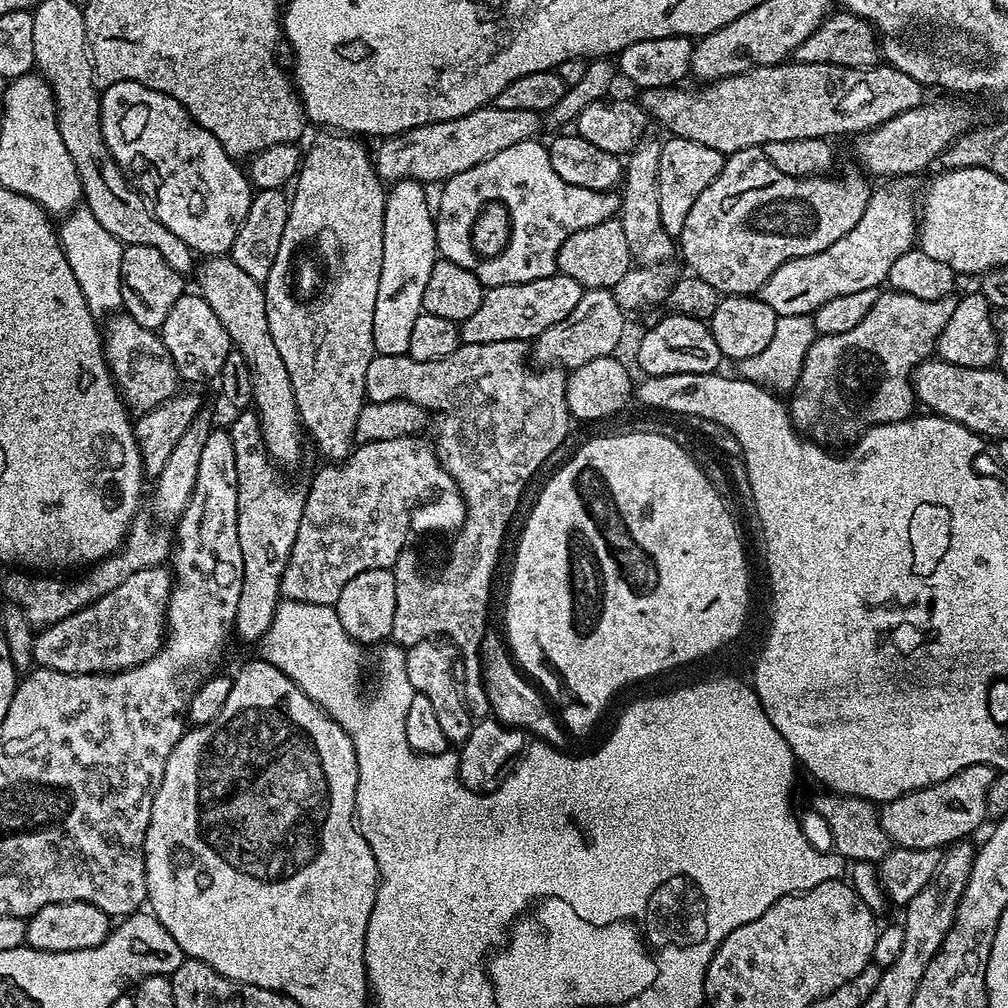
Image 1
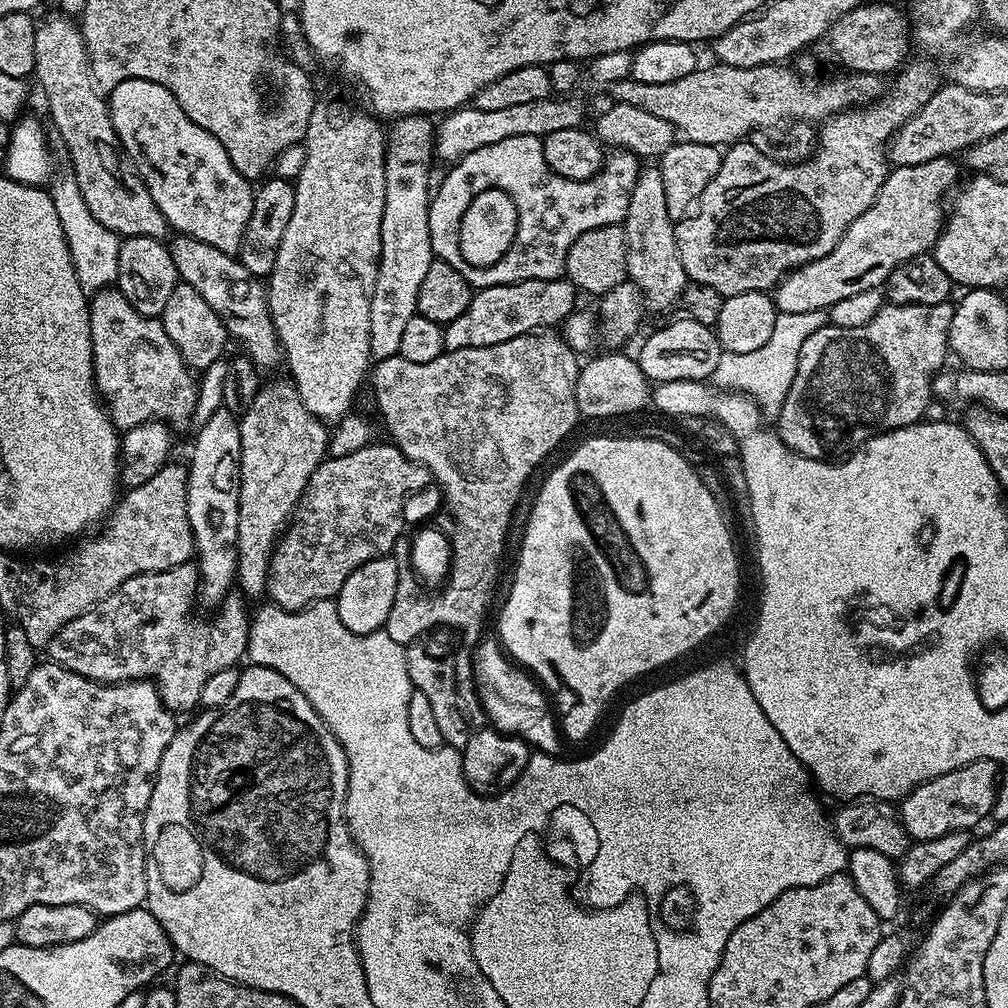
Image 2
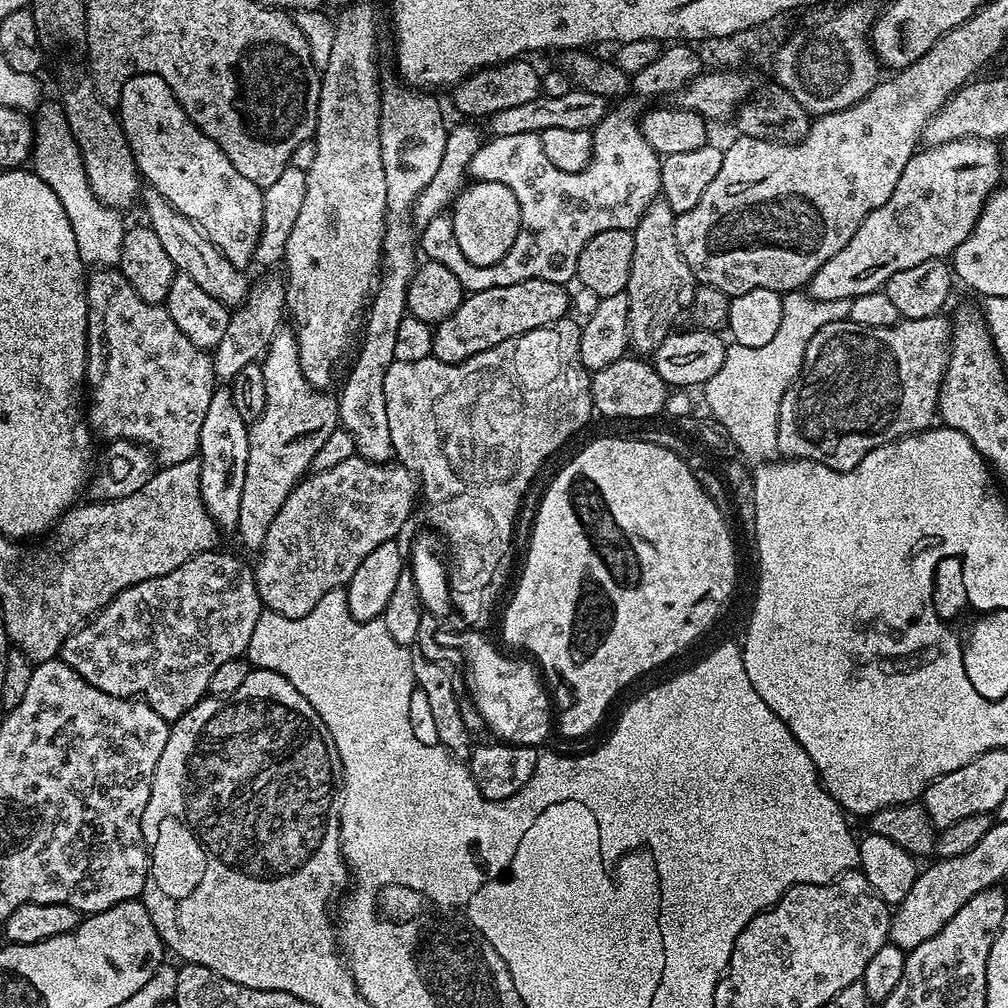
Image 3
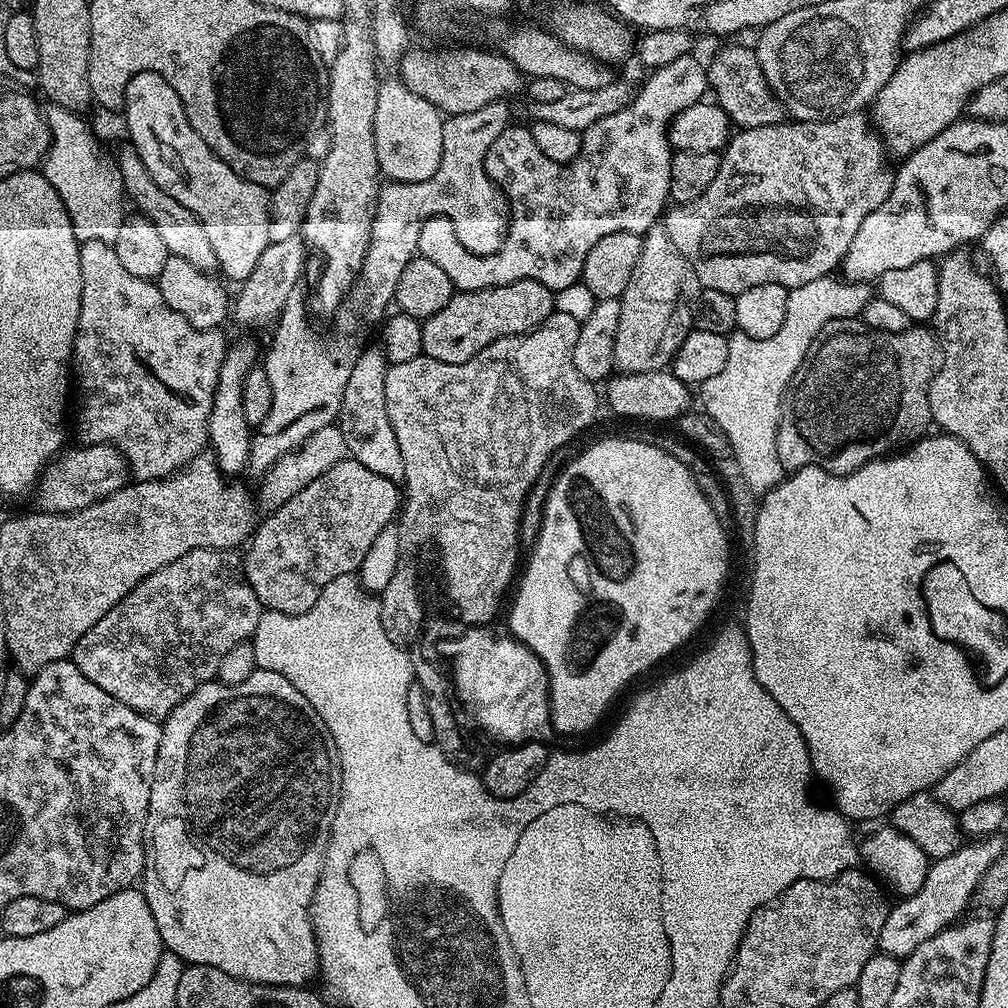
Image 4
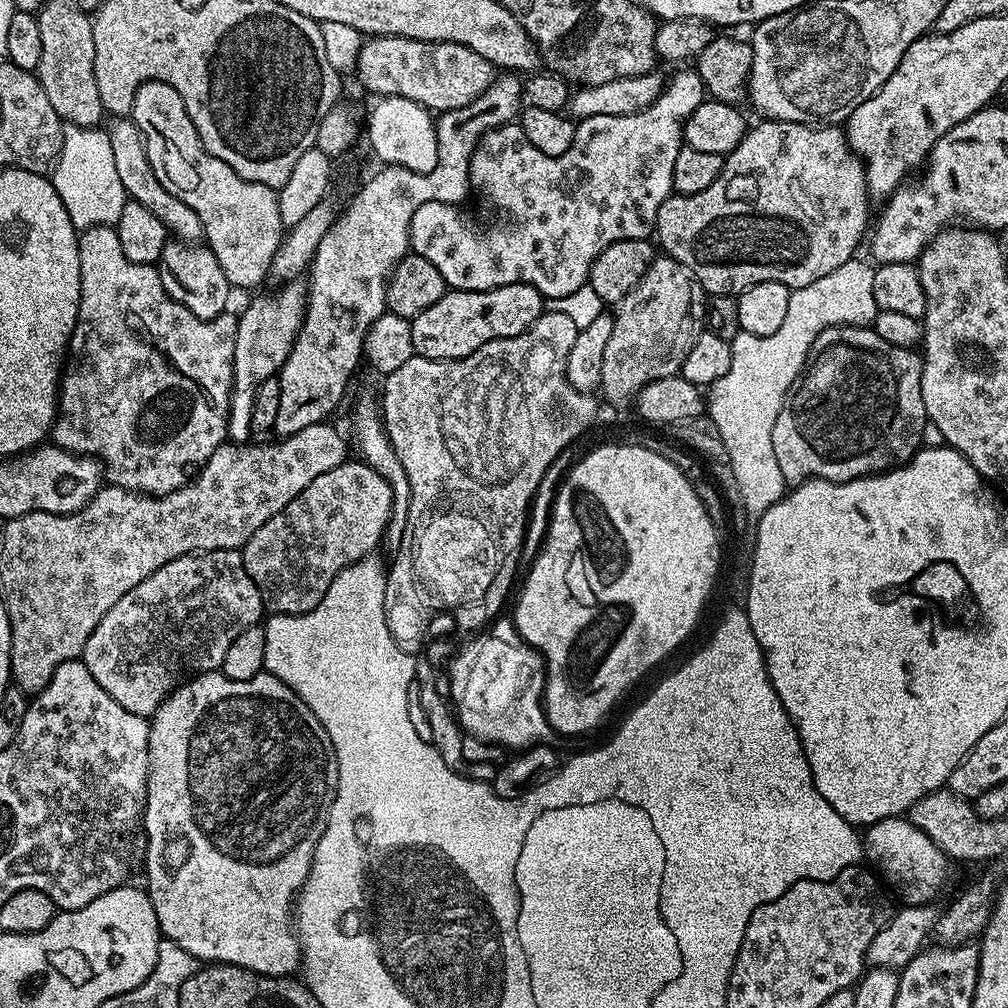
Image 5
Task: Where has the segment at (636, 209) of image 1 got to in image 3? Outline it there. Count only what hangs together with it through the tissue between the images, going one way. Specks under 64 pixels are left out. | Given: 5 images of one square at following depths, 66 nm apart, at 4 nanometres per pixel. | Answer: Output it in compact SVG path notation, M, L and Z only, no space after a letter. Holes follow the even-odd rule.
M663 198L652 201L644 217L631 229L634 238L634 258L630 262L630 278L626 295L628 297L628 342L631 351L636 354L652 354L656 348L673 331L676 319L680 312L685 311L687 305L692 303L694 290L697 286L696 275L686 266L682 254L678 250L678 238L676 237L677 213L670 210L668 203Z

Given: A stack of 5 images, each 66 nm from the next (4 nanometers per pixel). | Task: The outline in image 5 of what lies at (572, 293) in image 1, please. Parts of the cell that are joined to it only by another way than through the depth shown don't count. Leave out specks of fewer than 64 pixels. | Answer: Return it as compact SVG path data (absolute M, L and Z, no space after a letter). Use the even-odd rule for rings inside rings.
M507 284L481 292L448 290L434 306L426 306L422 314L412 317L410 338L414 338L415 355L431 360L461 360L486 346L486 342L527 332L544 311L545 297L529 284Z

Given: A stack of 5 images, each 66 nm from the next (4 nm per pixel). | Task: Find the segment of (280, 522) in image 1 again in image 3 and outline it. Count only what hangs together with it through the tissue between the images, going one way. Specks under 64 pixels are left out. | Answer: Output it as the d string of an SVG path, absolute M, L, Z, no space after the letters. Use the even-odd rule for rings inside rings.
M284 335L275 336L272 345L262 357L260 369L262 378L266 378L266 406L248 430L246 482L242 482L242 502L238 506L238 522L234 532L235 535L240 535L241 542L252 550L259 550L262 546L266 538L266 530L270 530L270 522L274 522L274 514L282 510L282 502L286 502L286 498L312 468L314 454L318 454L326 438L334 434L334 430L340 423L340 406L337 397L331 391L313 388L300 369L300 355L296 349L295 335Z

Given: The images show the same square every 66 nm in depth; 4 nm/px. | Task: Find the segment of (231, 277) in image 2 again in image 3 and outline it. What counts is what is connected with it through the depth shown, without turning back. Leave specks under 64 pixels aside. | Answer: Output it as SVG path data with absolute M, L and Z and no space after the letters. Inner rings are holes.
M150 186L145 187L142 192L142 204L143 200L144 212L148 215L147 227L152 228L154 234L158 234L158 242L162 242L166 258L170 258L177 273L190 277L197 286L206 290L206 294L210 294L210 298L218 298L218 302L222 302L229 310L239 308L240 303L248 297L250 287L249 277L244 277L245 269L234 266L230 258L226 258L226 254L218 251L214 242L206 238L200 225L190 222L190 218L174 210L174 206L170 206L170 202L166 202L166 198L158 194L158 190Z

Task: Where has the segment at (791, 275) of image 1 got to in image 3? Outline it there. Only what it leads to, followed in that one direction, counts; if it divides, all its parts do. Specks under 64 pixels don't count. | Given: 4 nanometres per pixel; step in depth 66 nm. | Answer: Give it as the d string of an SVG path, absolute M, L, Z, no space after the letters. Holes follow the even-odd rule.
M972 138L951 140L945 144L924 146L914 151L910 162L906 162L906 170L902 170L902 178L898 178L898 186L894 186L894 194L890 194L890 198L886 198L886 202L882 202L882 206L878 206L878 210L874 210L864 219L862 226L858 226L858 230L854 230L854 238L850 238L850 242L846 246L842 246L842 250L838 250L838 254L834 254L834 258L830 258L830 262L826 262L826 266L822 266L816 271L812 280L809 280L806 285L807 293L819 300L846 300L850 302L855 296L881 291L884 287L884 283L890 278L894 278L894 274L898 274L898 270L910 270L910 266L918 266L918 262L951 257L952 251L954 251L961 241L971 232L979 216L979 211L983 208L984 203L988 201L988 197L991 196L997 188L1001 187L1000 160L998 158L1000 146L1001 145L995 140Z

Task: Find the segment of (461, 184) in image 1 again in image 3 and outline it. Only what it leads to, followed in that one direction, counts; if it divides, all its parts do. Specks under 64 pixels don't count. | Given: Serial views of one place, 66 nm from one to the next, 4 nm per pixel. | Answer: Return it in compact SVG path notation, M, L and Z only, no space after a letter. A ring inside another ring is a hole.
M609 114L598 121L596 127L591 129L592 157L590 162L577 172L558 170L542 154L542 142L537 133L506 134L505 136L492 136L485 139L480 145L478 154L474 154L470 165L470 172L476 180L486 182L502 182L518 198L518 206L522 214L522 222L518 230L518 238L514 238L514 246L494 266L474 266L462 254L458 242L454 238L451 219L441 214L433 218L430 223L423 225L418 236L418 244L423 255L434 262L442 262L446 270L454 273L454 278L462 282L462 286L469 293L490 290L494 286L514 286L514 282L527 280L545 280L555 284L567 285L576 274L578 254L582 254L582 246L594 238L594 234L602 234L602 230L611 228L633 229L639 220L644 217L652 201L661 195L660 190L660 161L659 152L653 150L650 142L646 142L640 125L634 119L615 120L615 115Z

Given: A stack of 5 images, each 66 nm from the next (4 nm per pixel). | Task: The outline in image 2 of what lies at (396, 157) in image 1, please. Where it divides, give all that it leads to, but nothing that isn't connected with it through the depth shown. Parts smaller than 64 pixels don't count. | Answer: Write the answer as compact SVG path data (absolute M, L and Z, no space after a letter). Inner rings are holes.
M549 98L542 102L525 102L519 106L510 106L503 110L478 110L475 106L457 108L449 112L435 129L436 142L434 152L447 162L460 160L474 150L482 150L482 146L494 146L494 142L502 142L505 138L522 138L523 136L539 136L541 138L554 134L554 130L570 130L579 128L585 122L584 108L576 98Z

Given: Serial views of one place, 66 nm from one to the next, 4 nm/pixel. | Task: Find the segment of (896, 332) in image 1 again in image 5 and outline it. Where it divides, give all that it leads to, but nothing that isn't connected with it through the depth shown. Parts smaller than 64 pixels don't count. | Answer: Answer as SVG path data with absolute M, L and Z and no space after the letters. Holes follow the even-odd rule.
M835 324L822 330L808 351L807 364L788 387L782 410L778 410L778 422L774 422L774 459L782 469L785 485L814 479L841 484L907 464L924 444L924 428L930 423L922 402L923 369L919 351L890 346L890 342L878 338L875 327Z

